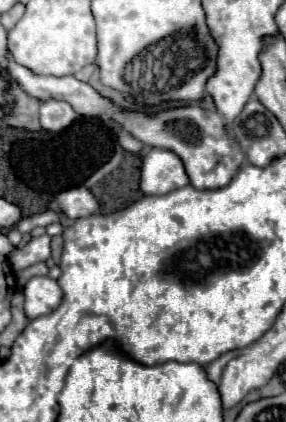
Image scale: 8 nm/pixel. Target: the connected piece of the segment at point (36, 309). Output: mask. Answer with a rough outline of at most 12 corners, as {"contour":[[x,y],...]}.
{"contour":[[50,276],[24,286],[28,320],[60,306],[62,288]]}

